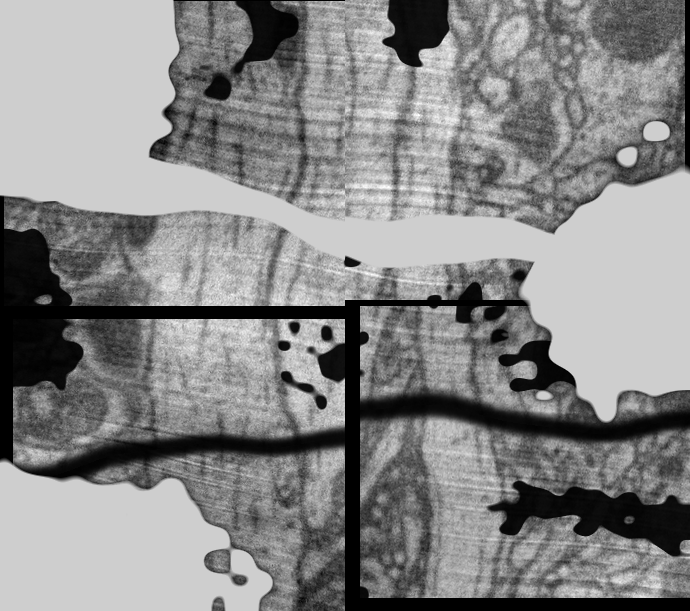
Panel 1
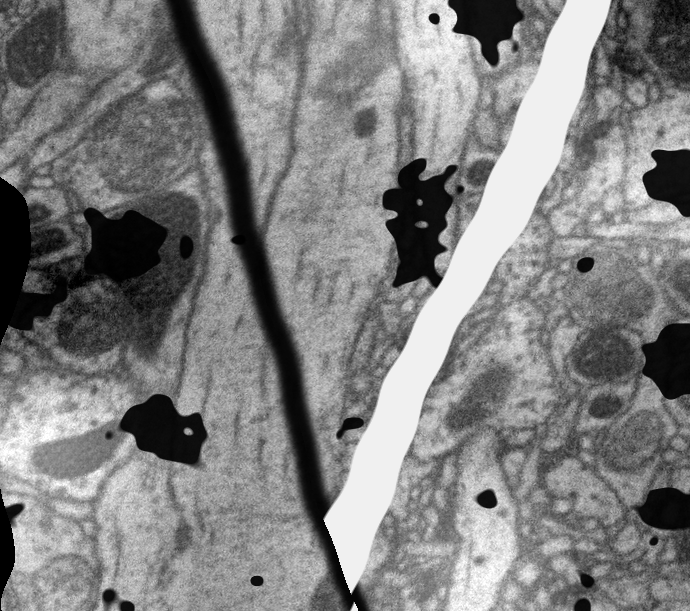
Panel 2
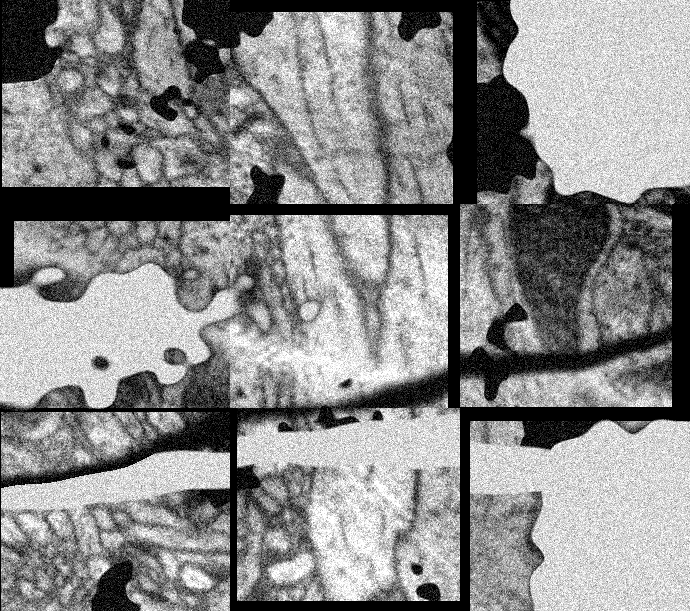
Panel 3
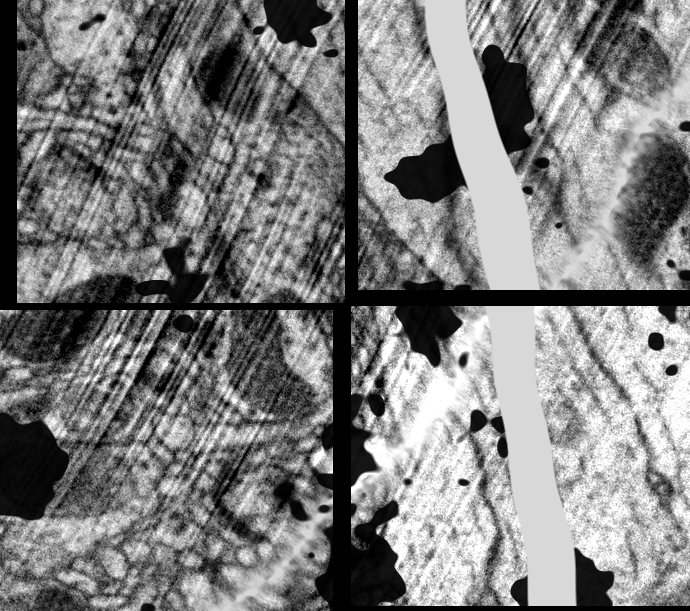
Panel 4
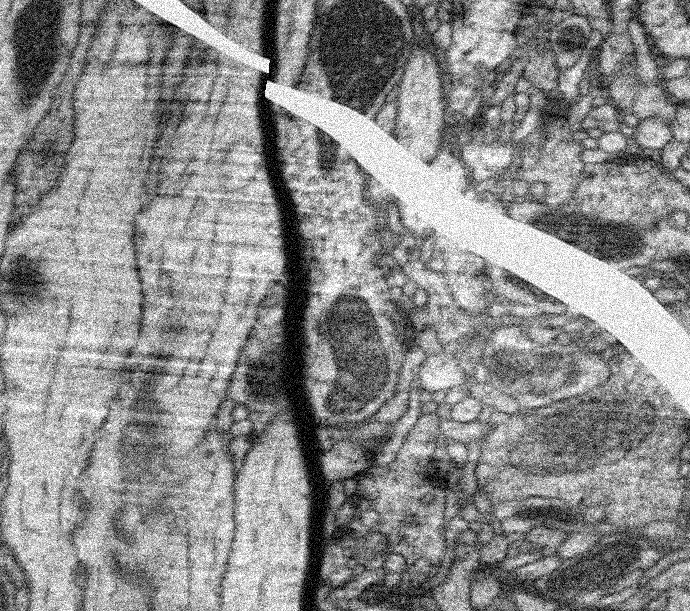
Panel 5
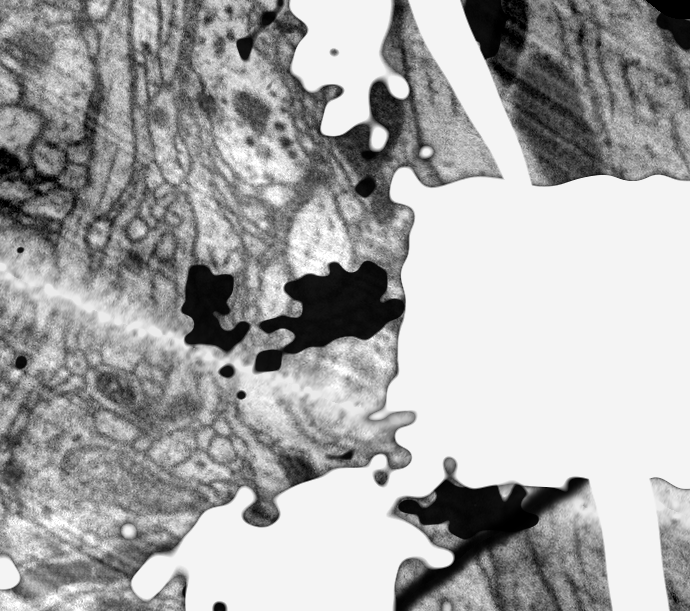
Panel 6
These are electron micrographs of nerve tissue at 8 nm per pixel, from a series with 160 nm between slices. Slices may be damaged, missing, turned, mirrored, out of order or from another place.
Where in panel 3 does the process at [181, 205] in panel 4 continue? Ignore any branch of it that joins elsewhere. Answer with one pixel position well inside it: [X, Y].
[148, 160]

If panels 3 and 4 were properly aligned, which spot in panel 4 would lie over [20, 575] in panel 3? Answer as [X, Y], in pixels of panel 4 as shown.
[106, 587]

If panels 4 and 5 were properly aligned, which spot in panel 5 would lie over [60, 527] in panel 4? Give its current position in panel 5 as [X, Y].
[605, 477]

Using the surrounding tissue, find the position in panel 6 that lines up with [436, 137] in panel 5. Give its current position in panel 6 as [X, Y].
[293, 221]

